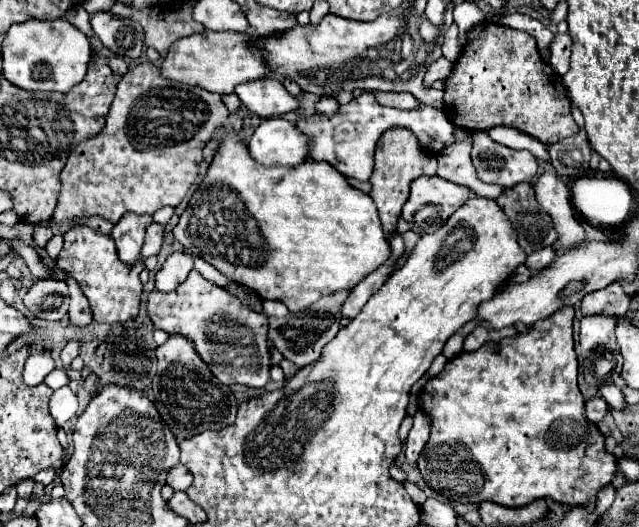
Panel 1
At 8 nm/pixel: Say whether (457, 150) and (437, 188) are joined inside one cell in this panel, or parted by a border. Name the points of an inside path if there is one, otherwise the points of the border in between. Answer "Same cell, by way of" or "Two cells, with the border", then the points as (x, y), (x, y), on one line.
Two cells, with the border (436, 174), (441, 179), (468, 187), (472, 194)

